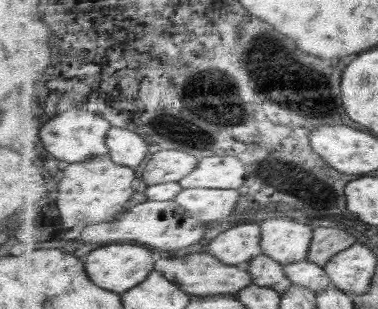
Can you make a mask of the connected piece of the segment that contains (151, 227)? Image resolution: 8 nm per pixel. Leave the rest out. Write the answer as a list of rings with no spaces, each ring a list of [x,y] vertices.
[[[148,199],[125,212],[115,221],[103,225],[91,225],[83,231],[79,241],[83,243],[121,243],[133,241],[151,247],[155,251],[177,251],[183,247],[198,245],[207,233],[207,222],[196,218],[188,209],[175,200],[157,201]]]

